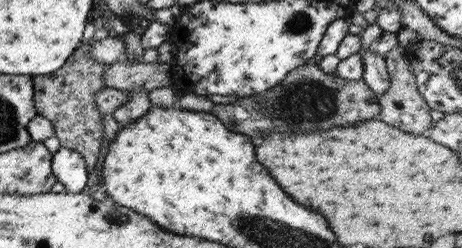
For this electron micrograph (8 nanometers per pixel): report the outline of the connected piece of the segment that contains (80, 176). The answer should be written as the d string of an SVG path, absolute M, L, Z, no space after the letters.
M59 146L51 155L51 173L55 181L62 183L64 191L71 194L84 191L88 171L81 155L75 151Z

